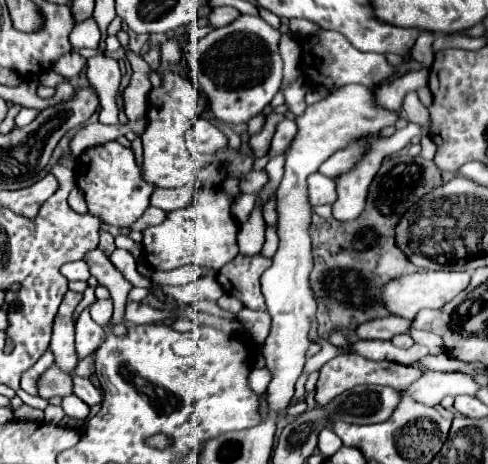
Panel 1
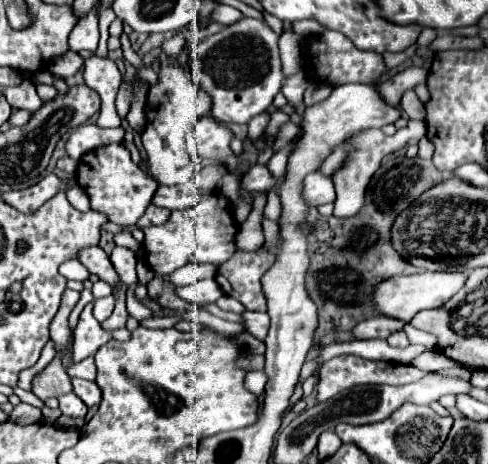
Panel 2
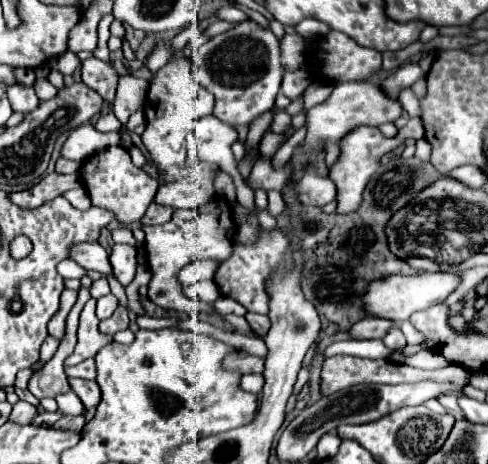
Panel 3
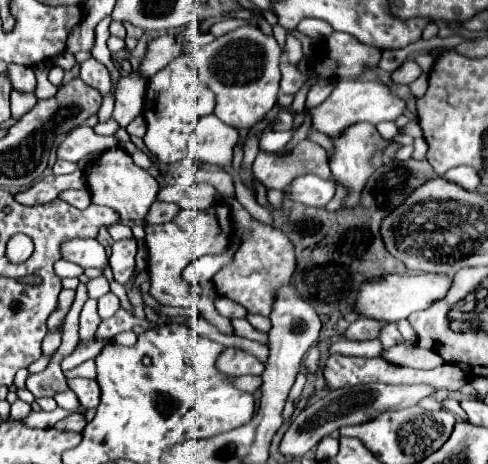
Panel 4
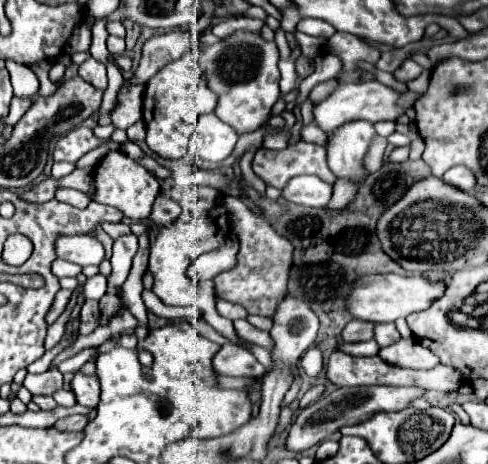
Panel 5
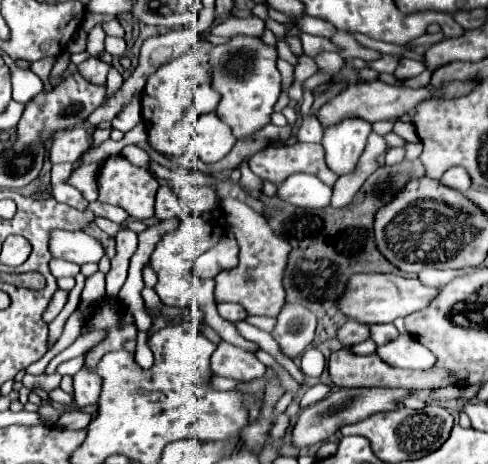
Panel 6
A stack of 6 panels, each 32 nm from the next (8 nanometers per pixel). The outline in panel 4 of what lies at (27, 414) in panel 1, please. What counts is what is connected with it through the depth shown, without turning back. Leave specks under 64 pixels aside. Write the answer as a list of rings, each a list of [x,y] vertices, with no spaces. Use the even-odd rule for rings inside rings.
[[[16,400],[16,402],[11,404],[10,415],[14,420],[20,421],[24,419],[30,412],[32,412],[32,406],[22,402],[22,400]]]

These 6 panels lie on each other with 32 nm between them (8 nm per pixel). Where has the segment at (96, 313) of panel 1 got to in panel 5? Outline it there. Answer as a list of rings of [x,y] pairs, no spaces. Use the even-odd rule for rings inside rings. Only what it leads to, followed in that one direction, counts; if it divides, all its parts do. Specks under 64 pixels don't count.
[[[104,294],[100,298],[100,314],[102,316],[110,316],[110,314],[114,316],[120,308],[122,308],[122,302],[120,302],[120,298],[116,294]]]

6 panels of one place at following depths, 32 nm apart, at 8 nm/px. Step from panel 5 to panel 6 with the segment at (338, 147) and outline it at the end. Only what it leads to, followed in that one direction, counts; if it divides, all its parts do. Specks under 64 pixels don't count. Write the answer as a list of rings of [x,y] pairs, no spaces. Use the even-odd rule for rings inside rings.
[[[358,118],[344,120],[336,126],[326,128],[322,146],[326,150],[328,168],[338,176],[354,172],[370,134],[372,134],[372,124]]]

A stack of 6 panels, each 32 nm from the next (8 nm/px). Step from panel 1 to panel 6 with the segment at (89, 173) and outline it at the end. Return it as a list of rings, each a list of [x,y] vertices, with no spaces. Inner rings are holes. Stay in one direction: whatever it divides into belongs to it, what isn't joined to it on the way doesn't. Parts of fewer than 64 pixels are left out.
[[[112,154],[110,158],[106,158],[98,172],[98,200],[112,206],[120,206],[134,220],[148,220],[154,216],[154,198],[156,198],[158,186],[160,184],[152,172],[130,164],[120,154]]]

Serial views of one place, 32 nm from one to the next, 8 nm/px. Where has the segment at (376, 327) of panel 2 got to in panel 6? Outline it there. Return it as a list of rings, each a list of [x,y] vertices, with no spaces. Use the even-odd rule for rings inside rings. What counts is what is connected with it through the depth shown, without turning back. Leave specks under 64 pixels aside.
[[[346,322],[340,330],[338,330],[338,340],[344,346],[352,346],[358,342],[364,342],[370,338],[370,326],[360,324],[360,322]]]

